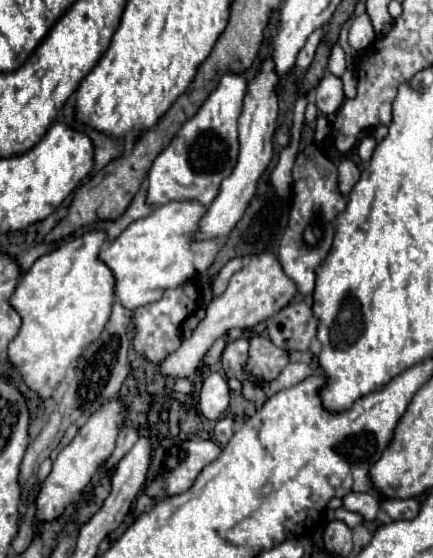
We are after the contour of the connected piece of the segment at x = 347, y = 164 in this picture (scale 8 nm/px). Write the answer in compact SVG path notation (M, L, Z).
M352 160L340 162L340 166L338 166L338 192L342 196L348 196L350 188L358 182L358 178L360 178L360 172Z

